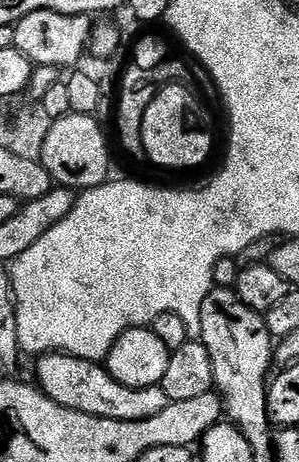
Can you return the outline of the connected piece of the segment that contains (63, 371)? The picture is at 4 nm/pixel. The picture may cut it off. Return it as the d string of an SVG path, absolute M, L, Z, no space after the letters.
M50 353L40 356L37 363L36 386L51 401L63 405L67 409L75 409L79 413L87 413L95 417L107 417L115 421L143 421L155 417L169 403L169 398L158 385L155 387L128 387L102 366L74 355Z

